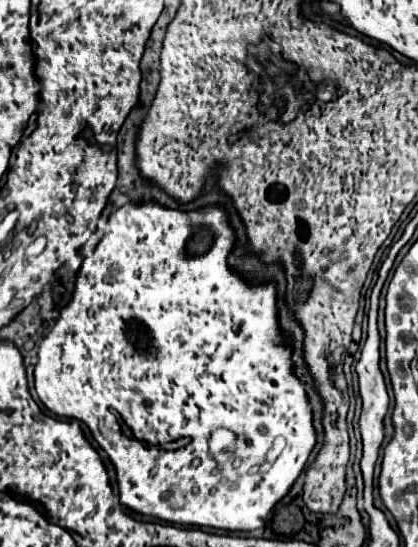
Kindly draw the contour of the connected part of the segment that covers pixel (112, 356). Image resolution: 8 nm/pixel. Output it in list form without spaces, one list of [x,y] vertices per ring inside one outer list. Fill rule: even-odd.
[[[128,202],[110,216],[104,236],[110,238],[112,244],[118,244],[118,246],[96,246],[94,252],[82,262],[80,272],[76,276],[76,288],[74,288],[70,304],[60,310],[60,316],[58,316],[54,328],[52,328],[52,332],[40,344],[38,364],[36,364],[34,376],[36,376],[36,392],[42,400],[42,404],[56,416],[76,418],[78,422],[84,422],[88,428],[92,428],[90,432],[92,432],[94,440],[108,454],[110,462],[116,468],[120,500],[128,508],[132,508],[132,510],[136,510],[144,516],[154,516],[154,518],[160,518],[160,520],[166,520],[166,522],[172,522],[172,524],[184,524],[184,526],[212,526],[212,528],[220,528],[220,530],[256,530],[256,528],[264,526],[264,522],[272,514],[272,508],[290,492],[294,480],[304,470],[306,460],[308,460],[308,456],[310,456],[314,444],[316,444],[316,436],[314,436],[314,428],[312,428],[312,410],[310,410],[310,404],[308,404],[308,398],[306,398],[306,390],[304,390],[304,384],[292,372],[290,348],[288,348],[288,344],[284,344],[284,336],[278,330],[276,286],[272,282],[262,284],[262,286],[252,286],[242,276],[238,276],[236,272],[232,272],[228,268],[228,254],[230,254],[230,248],[234,246],[234,230],[230,228],[226,212],[220,206],[210,206],[210,208],[204,208],[200,212],[180,212],[180,210],[168,210],[168,208],[164,208],[156,202],[150,202],[150,204]],[[198,226],[214,228],[216,240],[214,240],[214,246],[204,256],[188,258],[184,246],[186,246],[186,240],[198,230]],[[184,412],[188,412],[188,438],[191,438],[190,443],[180,450],[165,452],[166,448],[160,446],[160,442],[162,444],[168,442],[168,438],[166,438],[168,432],[182,432],[184,430],[184,428],[180,428],[182,422],[178,424],[178,420],[172,420],[172,418],[182,418],[182,416],[176,416],[176,414],[184,414]],[[220,426],[228,428],[230,432],[236,434],[234,450],[226,450],[226,452],[232,452],[232,460],[234,460],[234,462],[230,462],[234,466],[226,466],[226,468],[234,470],[232,474],[212,474],[210,472],[217,466],[217,462],[212,459],[210,454],[206,454],[208,439],[210,434]],[[278,436],[282,436],[286,444],[284,444],[282,452],[276,458],[272,458],[272,462],[270,462],[268,452],[270,452],[270,448],[272,448],[272,444]]]

